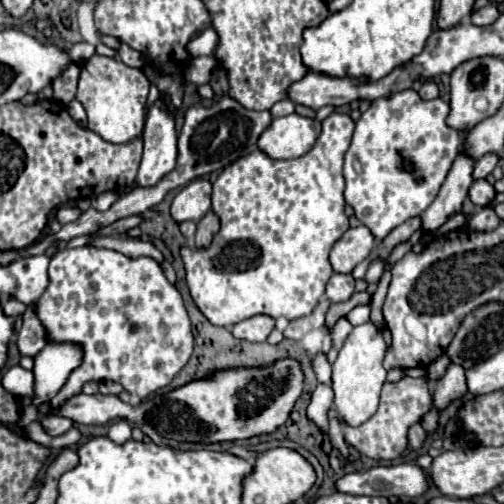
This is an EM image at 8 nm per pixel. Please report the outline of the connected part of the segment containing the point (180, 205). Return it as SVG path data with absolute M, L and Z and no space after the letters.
M208 179L190 181L172 201L172 219L182 221L200 221L212 205L212 185Z

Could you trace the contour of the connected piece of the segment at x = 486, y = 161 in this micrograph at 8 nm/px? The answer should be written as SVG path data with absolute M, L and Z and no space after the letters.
M484 155L482 159L478 159L476 163L474 163L474 171L472 171L472 177L474 179L484 179L494 167L498 165L498 159L496 159L496 155Z

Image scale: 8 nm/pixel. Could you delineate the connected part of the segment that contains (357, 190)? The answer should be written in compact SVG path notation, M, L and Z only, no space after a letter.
M408 89L390 95L388 99L372 101L368 111L362 113L362 117L358 119L350 149L346 151L344 157L344 179L346 179L344 197L346 203L354 209L356 219L372 231L376 241L384 239L394 227L402 225L404 221L418 217L422 211L428 209L428 205L438 195L460 149L458 131L452 131L452 127L446 125L448 111L450 107L442 99L422 101L416 91Z

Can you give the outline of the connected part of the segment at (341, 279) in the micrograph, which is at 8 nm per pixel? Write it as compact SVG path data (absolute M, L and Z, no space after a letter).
M334 273L328 281L326 287L326 295L332 303L340 303L340 301L348 301L352 295L356 293L354 289L354 277L352 275L344 275L344 273Z

